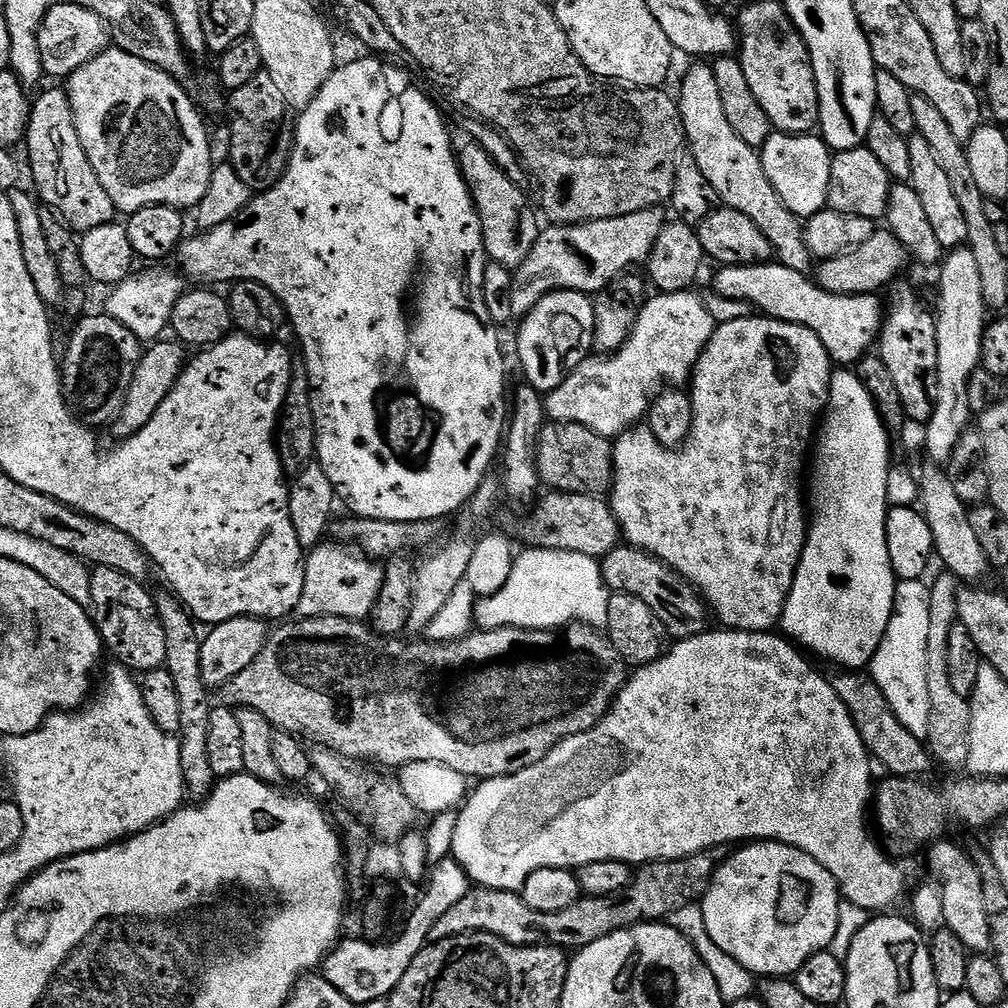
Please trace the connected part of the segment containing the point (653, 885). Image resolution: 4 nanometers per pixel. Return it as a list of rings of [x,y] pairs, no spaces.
[[[699,852],[681,860],[656,860],[653,864],[639,865],[632,873],[632,881],[618,890],[618,894],[581,895],[574,906],[550,913],[530,910],[520,892],[472,886],[464,898],[460,898],[435,922],[431,939],[445,940],[471,932],[485,932],[502,938],[507,944],[523,948],[549,944],[555,948],[579,950],[623,928],[667,921],[675,912],[682,910],[682,906],[703,901],[718,867],[717,861],[710,857],[708,852]]]

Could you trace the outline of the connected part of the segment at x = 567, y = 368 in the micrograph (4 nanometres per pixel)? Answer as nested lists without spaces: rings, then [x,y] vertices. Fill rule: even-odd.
[[[549,292],[528,315],[519,321],[520,337],[516,348],[520,351],[523,379],[541,394],[554,391],[593,351],[594,306],[583,292]]]

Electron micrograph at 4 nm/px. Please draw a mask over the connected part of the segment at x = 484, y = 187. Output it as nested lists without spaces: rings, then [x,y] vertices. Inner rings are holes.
[[[475,142],[467,143],[461,148],[459,145],[456,161],[460,163],[460,173],[480,219],[487,259],[513,270],[520,268],[542,231],[541,225],[536,225],[537,209],[528,205],[528,196],[520,189],[521,185],[512,181],[482,146]]]

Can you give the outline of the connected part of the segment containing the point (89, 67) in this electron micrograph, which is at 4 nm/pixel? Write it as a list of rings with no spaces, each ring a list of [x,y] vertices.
[[[115,46],[105,48],[102,54],[67,77],[66,91],[74,110],[78,138],[90,158],[90,166],[94,166],[94,174],[98,174],[98,182],[102,182],[106,194],[110,194],[110,202],[114,202],[117,213],[131,214],[159,204],[196,210],[202,198],[206,198],[206,190],[210,190],[214,159],[208,128],[204,125],[205,117],[180,84],[183,83],[177,77]]]

